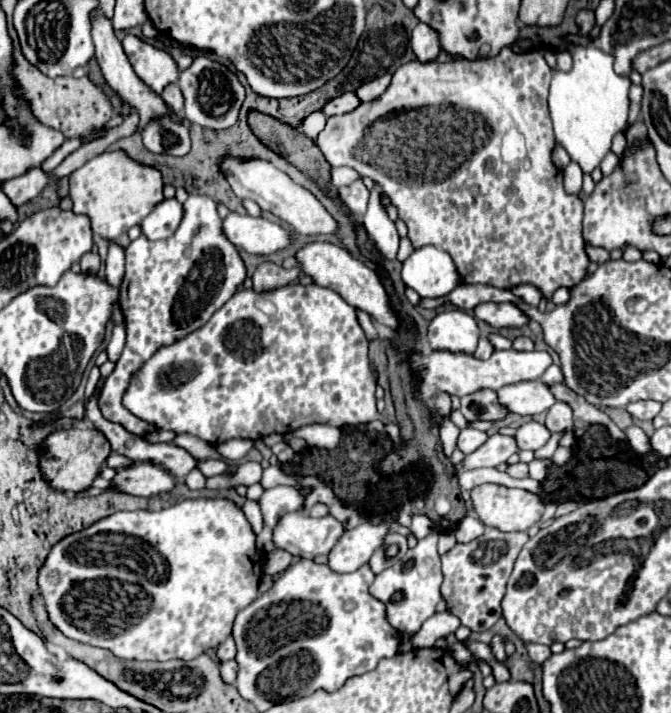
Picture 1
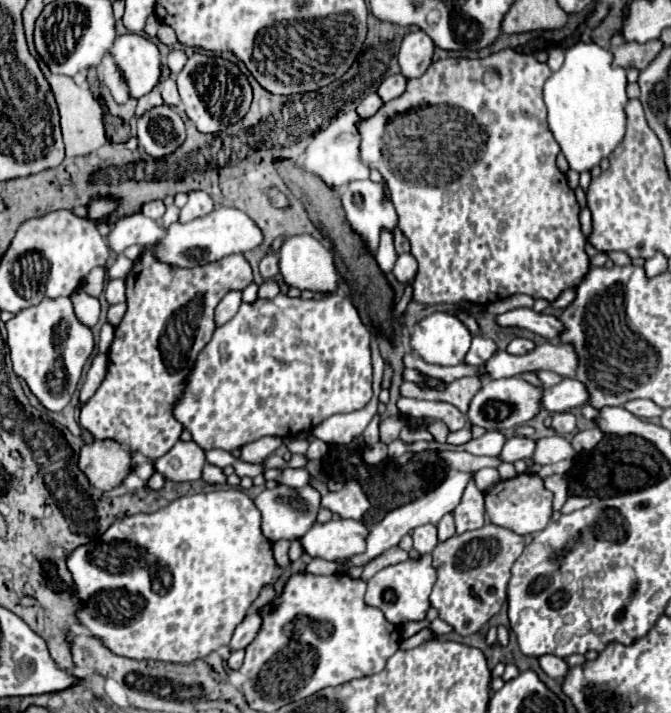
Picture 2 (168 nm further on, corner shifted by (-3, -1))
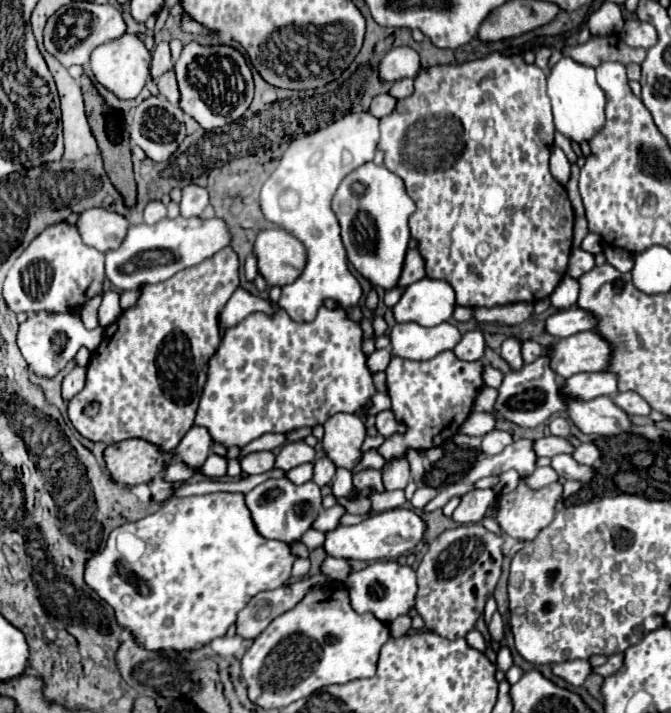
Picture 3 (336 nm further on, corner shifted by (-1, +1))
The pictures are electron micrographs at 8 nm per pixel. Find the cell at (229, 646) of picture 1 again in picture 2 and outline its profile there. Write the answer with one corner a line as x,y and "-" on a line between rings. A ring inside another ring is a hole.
256,609
256,611
248,613
246,619
236,627
234,637
230,641
230,649
236,651
236,649
248,647
252,643
252,639
258,635
260,627
262,627
262,613
260,613
260,609

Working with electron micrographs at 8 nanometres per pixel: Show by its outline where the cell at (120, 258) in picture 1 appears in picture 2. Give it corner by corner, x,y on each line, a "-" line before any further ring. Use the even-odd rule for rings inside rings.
114,279
114,281
108,281
106,289
104,289
104,295
106,295
106,301
110,305
116,305
116,303
122,303
126,299
124,295
124,279

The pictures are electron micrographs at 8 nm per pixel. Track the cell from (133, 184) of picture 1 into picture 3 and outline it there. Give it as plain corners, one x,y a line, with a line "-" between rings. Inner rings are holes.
150,201
146,205
146,209
144,209
144,223
146,225
154,225
164,217
166,217
166,207
160,201

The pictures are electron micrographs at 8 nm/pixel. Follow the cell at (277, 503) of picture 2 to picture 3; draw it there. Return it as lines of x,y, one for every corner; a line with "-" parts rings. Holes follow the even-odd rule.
286,477
282,479
268,479
254,487
246,495
246,505
252,513
254,525
266,539
276,539
284,543
298,541
312,525
312,521
322,511
322,495
318,497
318,485
314,481
308,481
304,485
294,485

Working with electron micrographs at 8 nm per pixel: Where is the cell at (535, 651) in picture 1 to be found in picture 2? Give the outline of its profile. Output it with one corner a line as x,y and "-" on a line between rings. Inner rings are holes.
542,655
542,659
538,659
538,661
540,661
540,667
542,667
550,677
554,677
554,679
562,679
562,677
566,677
568,671
570,671
568,663
566,663
564,659
554,657
554,655

